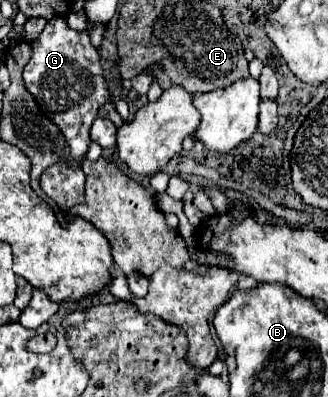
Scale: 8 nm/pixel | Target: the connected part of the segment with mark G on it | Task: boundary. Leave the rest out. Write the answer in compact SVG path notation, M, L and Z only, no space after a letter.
M63 17L51 19L45 25L39 39L31 43L31 47L33 55L25 65L23 81L31 91L31 95L37 99L37 103L41 105L41 111L63 131L71 147L69 159L81 157L91 143L89 129L93 119L97 117L97 109L105 105L109 99L107 81L99 65L99 53L91 45L89 35L73 31Z

